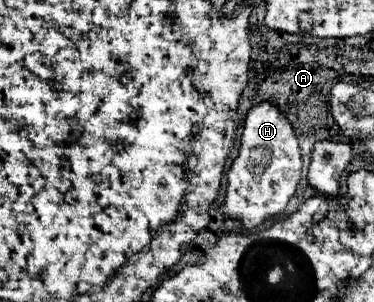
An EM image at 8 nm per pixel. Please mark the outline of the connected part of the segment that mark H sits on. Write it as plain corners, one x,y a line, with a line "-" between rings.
262,102
250,108
242,134
240,154
228,172
226,202
222,214
240,220
246,228
262,224
268,216
282,214
300,182
302,156
298,138
286,118
274,104

